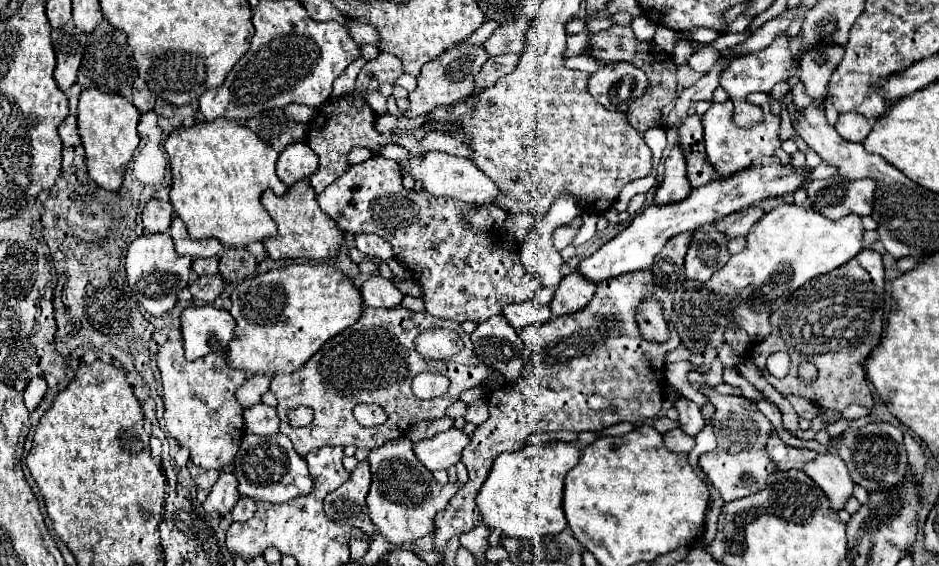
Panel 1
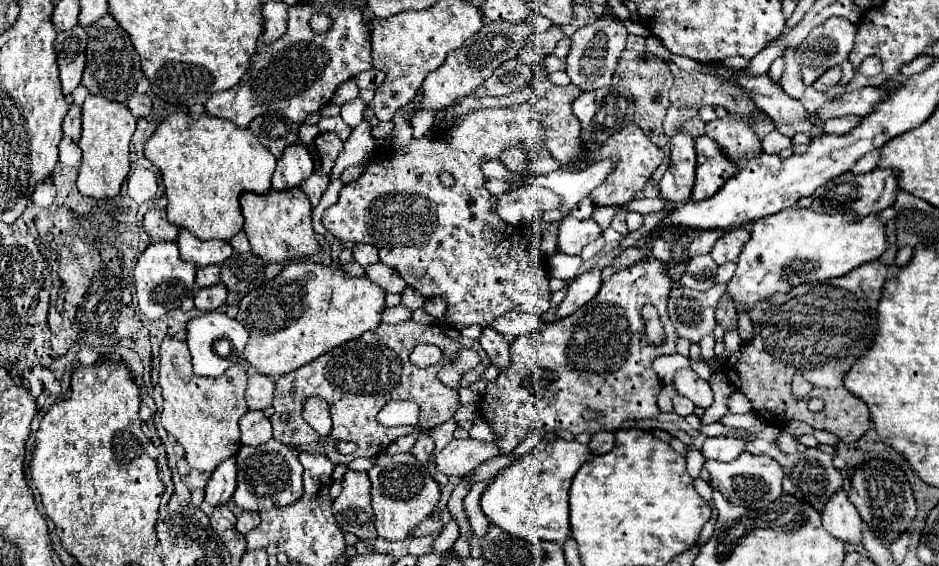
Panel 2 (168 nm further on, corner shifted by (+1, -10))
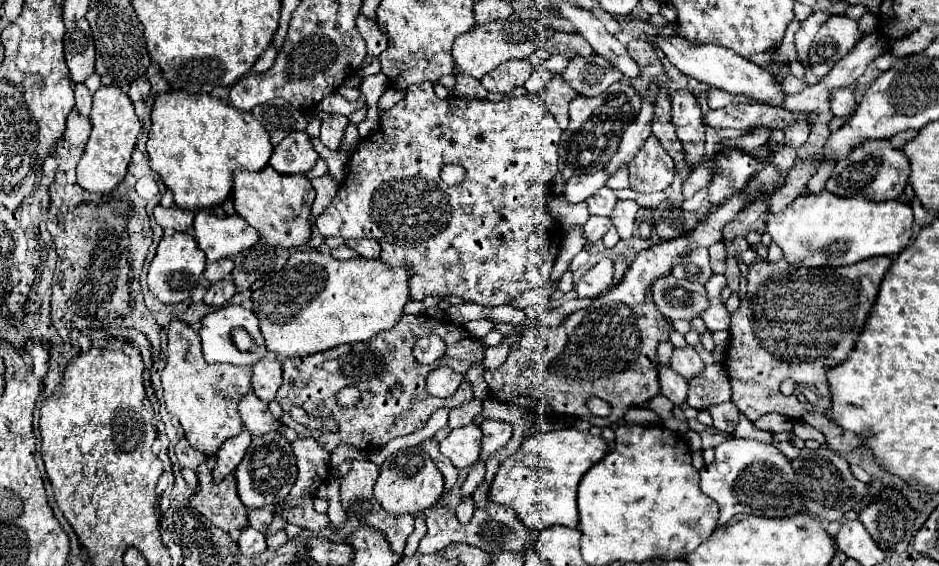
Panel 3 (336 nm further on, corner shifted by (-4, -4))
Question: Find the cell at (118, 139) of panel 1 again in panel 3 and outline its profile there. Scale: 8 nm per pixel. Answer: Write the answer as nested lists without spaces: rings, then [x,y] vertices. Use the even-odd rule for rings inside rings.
[[[101,86],[93,94],[93,110],[91,110],[91,136],[85,144],[85,154],[77,164],[77,184],[87,192],[111,192],[127,174],[127,166],[131,162],[131,152],[137,142],[137,134],[141,132],[141,122],[135,114],[133,102],[127,94],[123,94],[117,86]]]

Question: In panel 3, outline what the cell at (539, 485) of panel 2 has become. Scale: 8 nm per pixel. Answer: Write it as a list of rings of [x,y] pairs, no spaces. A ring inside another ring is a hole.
[[[563,428],[555,432],[543,432],[525,438],[517,454],[503,460],[489,498],[495,504],[509,506],[517,518],[531,530],[547,530],[551,526],[577,528],[577,486],[591,464],[599,462],[607,454],[607,442],[601,436]]]

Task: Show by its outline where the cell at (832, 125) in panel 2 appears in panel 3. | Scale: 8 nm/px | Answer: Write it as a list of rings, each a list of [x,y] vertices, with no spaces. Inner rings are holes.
[[[841,88],[841,90],[835,90],[833,92],[833,98],[831,98],[831,112],[839,118],[849,118],[857,108],[857,102],[855,102],[855,96],[849,88]]]

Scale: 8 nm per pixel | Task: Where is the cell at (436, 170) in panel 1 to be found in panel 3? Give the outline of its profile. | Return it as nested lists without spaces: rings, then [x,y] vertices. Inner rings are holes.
[[[603,170],[595,172],[595,174],[579,174],[573,176],[571,182],[565,186],[563,198],[569,204],[577,204],[577,202],[585,202],[589,196],[593,196],[601,186],[605,186],[607,182],[607,174]]]

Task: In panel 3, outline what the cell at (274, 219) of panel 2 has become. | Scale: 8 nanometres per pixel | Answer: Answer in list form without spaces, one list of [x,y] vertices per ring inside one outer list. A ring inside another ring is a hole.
[[[271,166],[261,172],[241,170],[233,178],[233,204],[239,216],[243,216],[259,234],[259,238],[273,248],[297,248],[311,240],[311,204],[315,190],[311,182],[297,176],[281,176]]]

